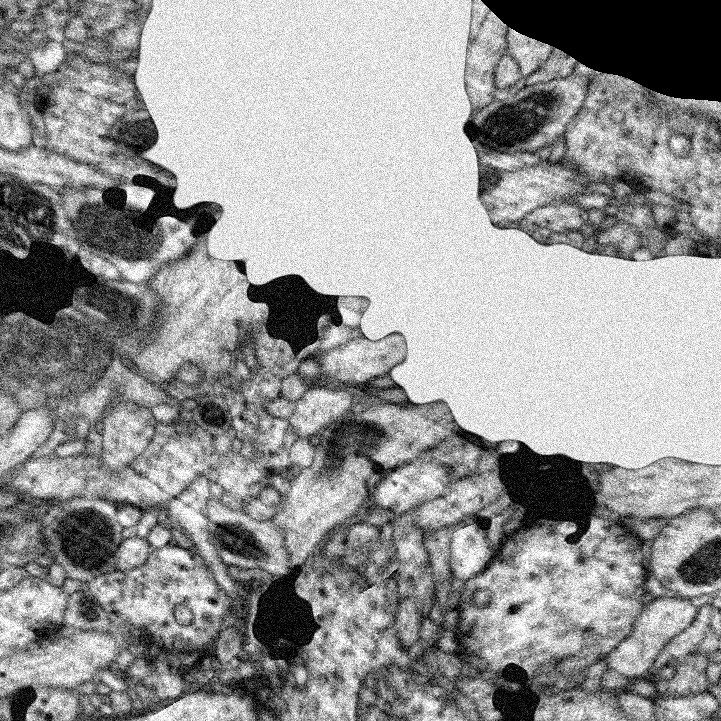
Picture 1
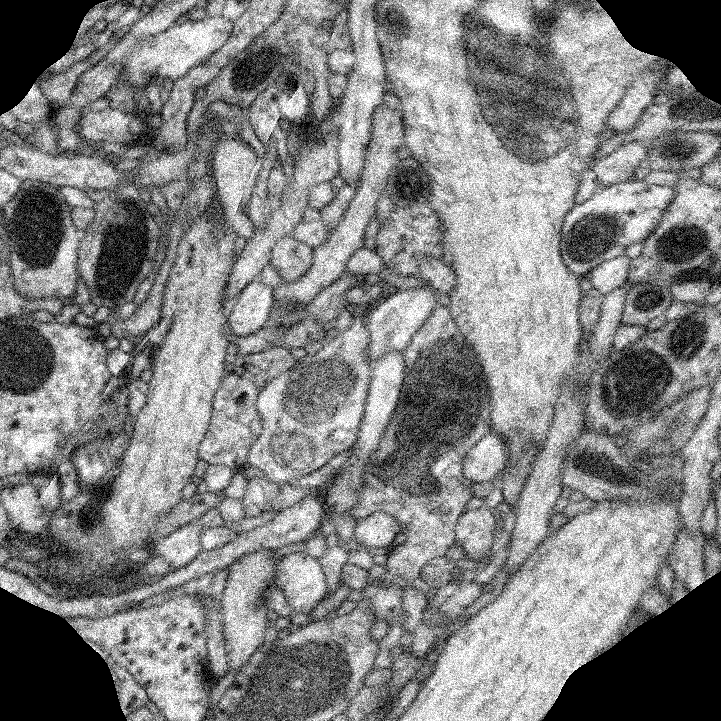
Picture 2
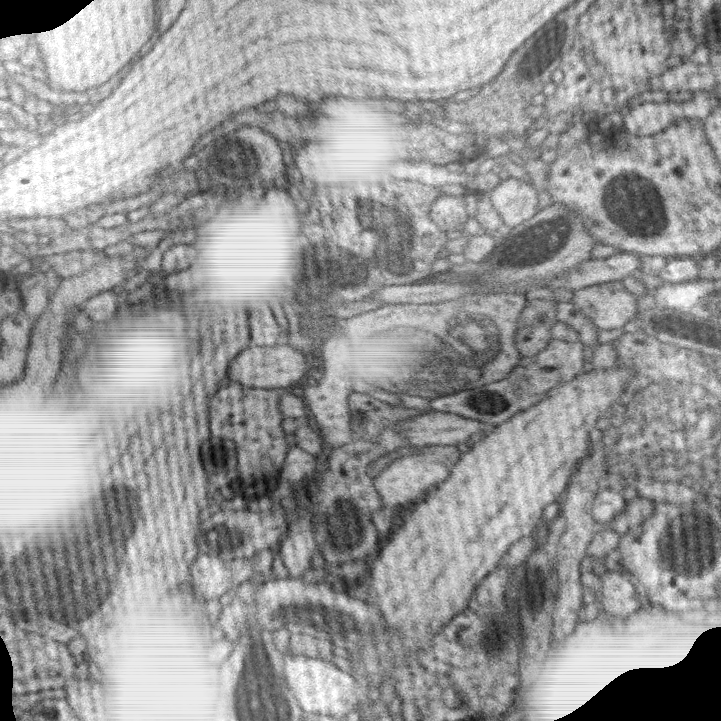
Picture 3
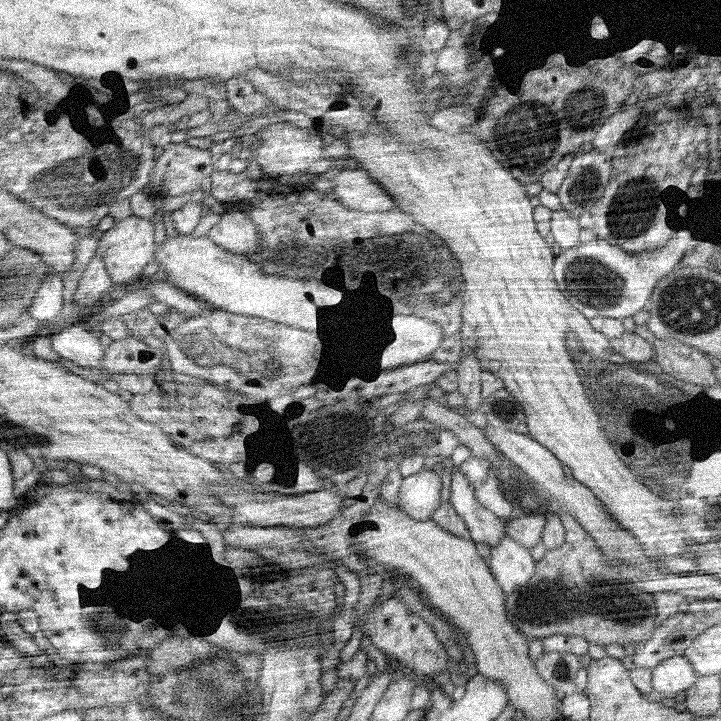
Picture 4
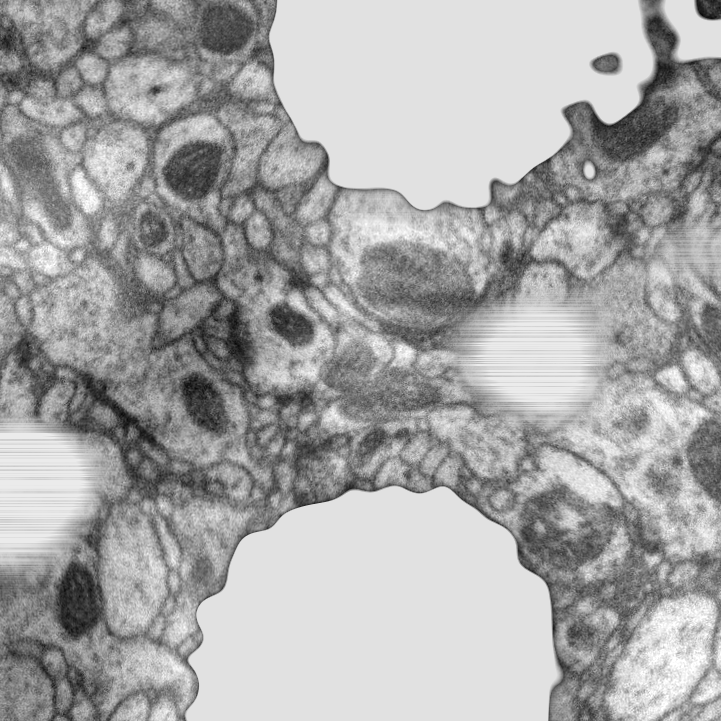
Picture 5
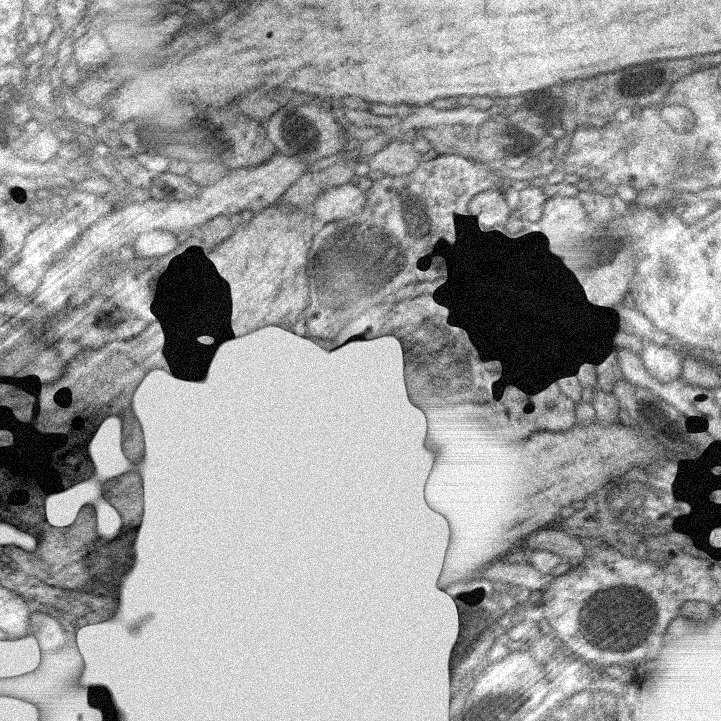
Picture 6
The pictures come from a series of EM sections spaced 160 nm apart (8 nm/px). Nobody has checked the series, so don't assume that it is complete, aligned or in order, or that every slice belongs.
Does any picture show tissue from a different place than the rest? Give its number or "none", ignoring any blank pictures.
5

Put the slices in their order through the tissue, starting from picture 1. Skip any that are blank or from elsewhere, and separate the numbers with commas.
1, 4, 2, 6, 3

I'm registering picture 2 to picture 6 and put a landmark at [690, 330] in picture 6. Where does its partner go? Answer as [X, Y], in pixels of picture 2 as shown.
[158, 605]

